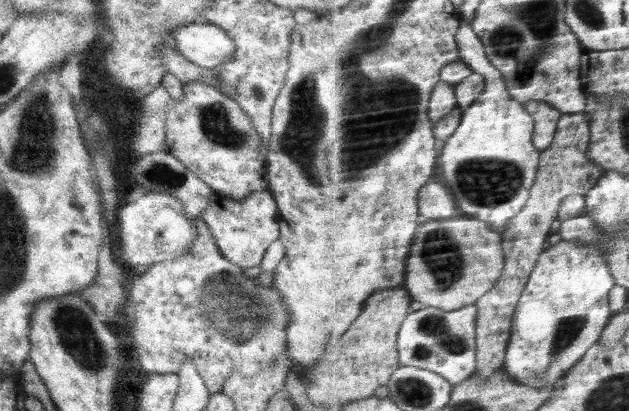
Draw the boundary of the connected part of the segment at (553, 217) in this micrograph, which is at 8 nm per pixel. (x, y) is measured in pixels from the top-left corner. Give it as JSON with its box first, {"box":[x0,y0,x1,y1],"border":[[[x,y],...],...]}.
{"box":[477,111,607,380],"border":[[[582,111],[576,114],[563,114],[559,122],[559,129],[557,130],[555,141],[548,150],[543,151],[542,162],[540,165],[539,180],[536,181],[536,186],[532,189],[532,200],[528,202],[528,206],[524,207],[524,212],[518,214],[516,218],[511,220],[508,232],[504,232],[506,242],[503,242],[505,248],[505,255],[507,256],[507,265],[505,266],[503,276],[498,280],[496,287],[486,294],[477,303],[480,308],[479,324],[477,326],[477,334],[479,338],[479,361],[478,361],[478,375],[483,380],[490,378],[493,374],[502,369],[507,361],[507,353],[511,339],[513,338],[513,319],[517,315],[518,306],[522,300],[522,296],[526,291],[527,285],[530,282],[534,269],[538,264],[541,254],[546,251],[546,240],[552,235],[552,224],[559,220],[559,208],[562,206],[564,200],[572,195],[588,195],[589,192],[600,182],[601,178],[607,175],[607,171],[592,162],[587,154],[592,142],[592,127],[591,116]]]}

